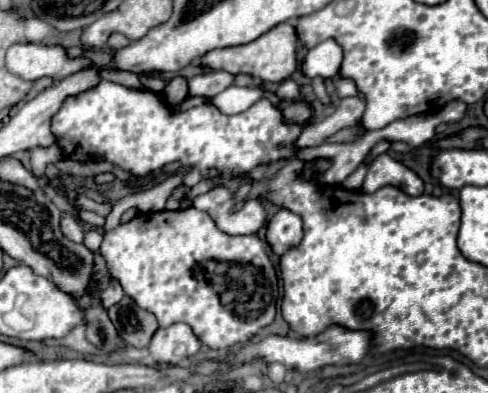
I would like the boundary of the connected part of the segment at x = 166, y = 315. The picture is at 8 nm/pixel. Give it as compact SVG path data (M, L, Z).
M194 207L136 215L132 221L104 233L100 255L110 275L122 283L124 293L146 311L152 311L160 327L188 323L210 349L228 349L238 343L248 343L258 329L274 321L278 277L264 243L256 235L232 237L222 233L208 213L196 211Z

